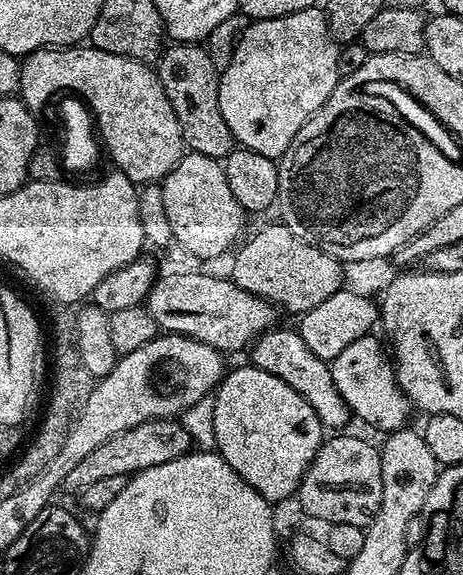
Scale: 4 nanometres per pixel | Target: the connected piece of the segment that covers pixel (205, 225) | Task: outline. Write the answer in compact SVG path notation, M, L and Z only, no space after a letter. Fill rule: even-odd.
M192 151L186 152L179 159L177 166L160 182L159 187L163 191L163 204L167 207L167 220L171 223L174 242L178 246L181 244L191 256L221 257L238 244L237 236L241 233L243 210L235 195L231 195L231 183L227 183L225 166L218 158Z

